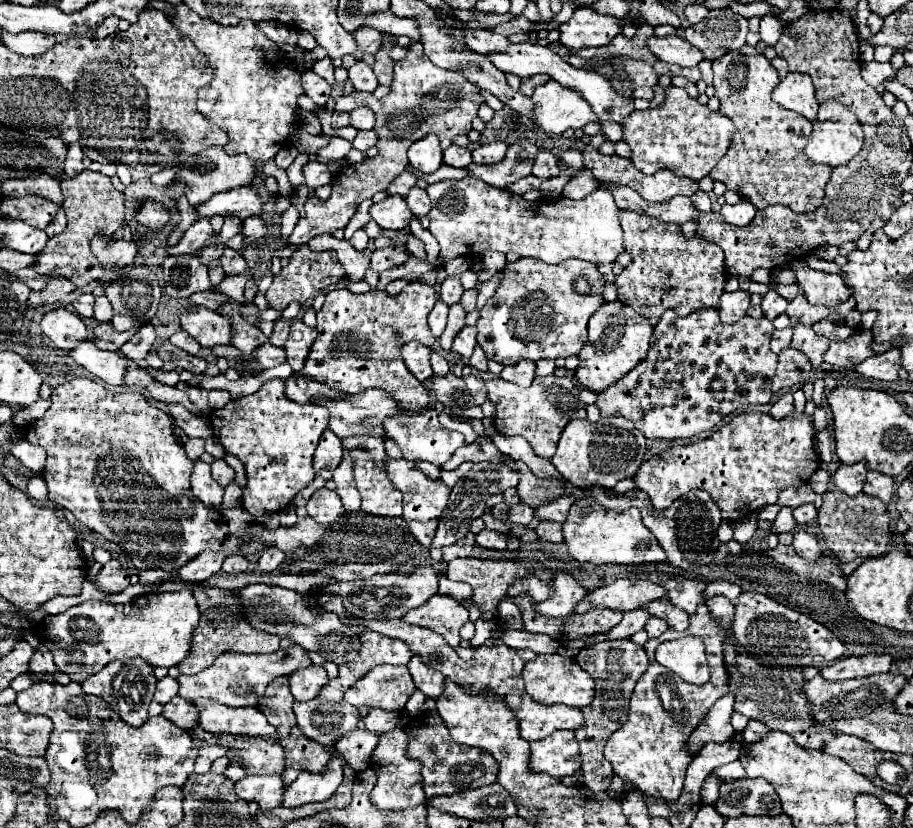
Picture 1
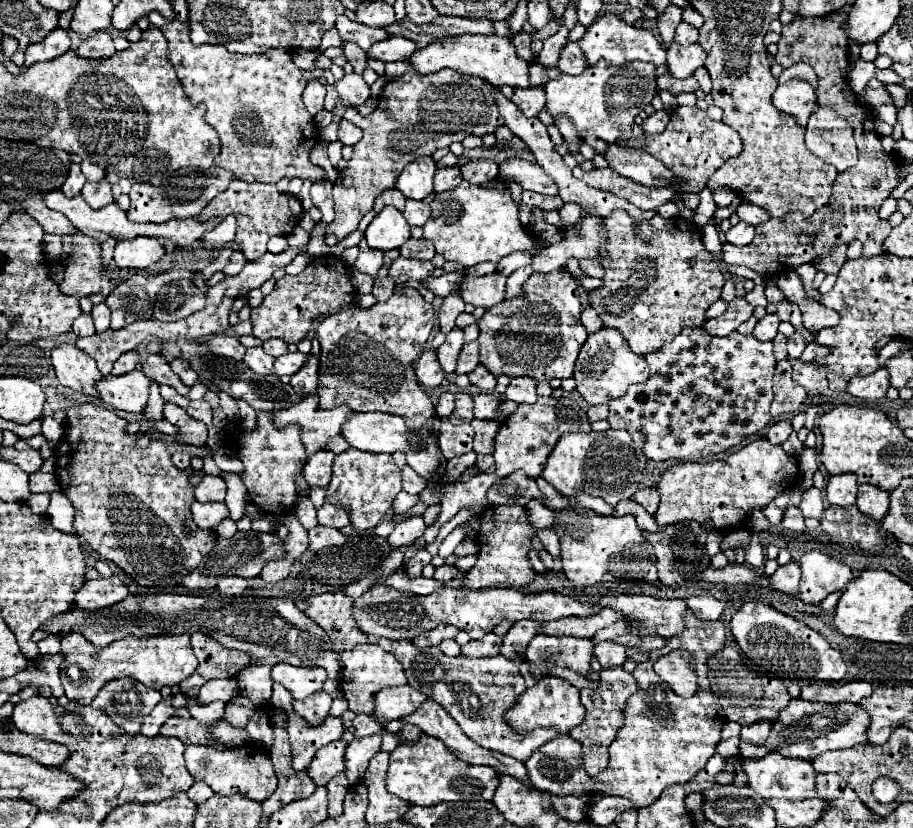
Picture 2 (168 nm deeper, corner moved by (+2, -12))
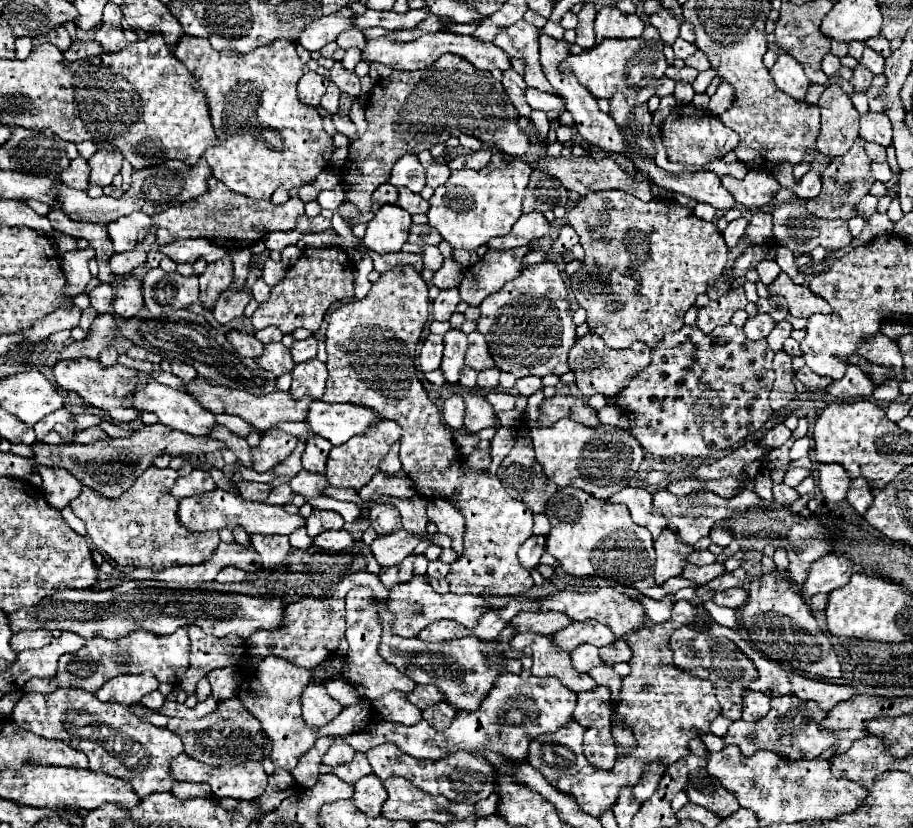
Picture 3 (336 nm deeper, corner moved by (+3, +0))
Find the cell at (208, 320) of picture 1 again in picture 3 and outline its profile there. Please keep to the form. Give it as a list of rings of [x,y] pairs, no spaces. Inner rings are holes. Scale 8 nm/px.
[[[230,331],[228,333],[230,343],[234,345],[234,349],[242,355],[242,357],[250,357],[250,359],[258,359],[262,355],[264,343],[260,343],[254,335],[248,333],[240,333],[240,331]]]

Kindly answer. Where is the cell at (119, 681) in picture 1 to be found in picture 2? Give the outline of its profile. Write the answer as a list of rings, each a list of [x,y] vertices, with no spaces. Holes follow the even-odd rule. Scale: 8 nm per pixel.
[[[121,677],[115,681],[109,681],[93,699],[91,707],[105,711],[111,717],[123,719],[115,721],[121,729],[127,729],[127,733],[137,735],[141,729],[141,719],[151,713],[151,709],[161,701],[161,693],[143,687],[139,681],[131,681],[131,677]]]

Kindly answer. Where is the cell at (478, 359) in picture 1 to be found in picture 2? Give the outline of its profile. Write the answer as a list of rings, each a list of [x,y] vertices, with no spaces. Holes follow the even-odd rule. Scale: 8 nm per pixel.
[[[477,365],[475,371],[471,371],[467,377],[473,385],[477,385],[481,391],[487,391],[487,393],[491,393],[495,389],[495,383],[497,383],[495,375],[491,375],[483,365]]]

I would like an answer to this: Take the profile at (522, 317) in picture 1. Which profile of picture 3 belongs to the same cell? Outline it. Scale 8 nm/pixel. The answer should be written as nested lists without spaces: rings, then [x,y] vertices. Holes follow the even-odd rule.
[[[544,261],[538,265],[526,267],[520,273],[520,277],[506,283],[502,291],[486,297],[486,301],[482,301],[482,305],[480,305],[480,311],[482,311],[482,315],[478,319],[478,331],[486,337],[490,355],[500,371],[512,373],[516,379],[528,377],[528,375],[544,377],[550,373],[562,375],[562,373],[570,371],[568,369],[568,351],[576,343],[576,325],[570,315],[568,287],[566,287],[564,273],[560,271],[558,263]]]

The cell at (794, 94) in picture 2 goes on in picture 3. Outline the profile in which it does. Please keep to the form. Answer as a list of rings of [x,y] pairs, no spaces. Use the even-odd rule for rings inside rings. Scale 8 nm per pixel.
[[[788,53],[778,55],[774,67],[770,69],[770,75],[774,79],[774,83],[778,85],[778,89],[782,89],[784,93],[788,93],[790,97],[802,101],[806,97],[806,89],[808,89],[808,79],[804,75],[802,65],[790,57]]]

